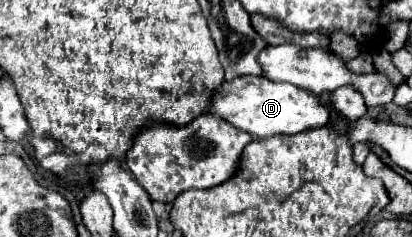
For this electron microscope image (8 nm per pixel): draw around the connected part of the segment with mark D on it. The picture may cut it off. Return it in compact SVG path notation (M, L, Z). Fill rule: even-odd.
M240 76L232 82L224 82L212 96L210 114L216 114L232 126L250 132L254 138L268 138L276 134L298 134L314 128L334 126L330 120L330 108L310 90L302 90L288 82L270 82L258 76Z

